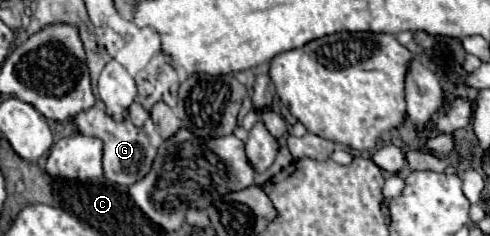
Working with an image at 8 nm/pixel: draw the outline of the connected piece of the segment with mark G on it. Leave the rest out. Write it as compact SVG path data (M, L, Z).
M96 101L96 105L88 111L82 111L80 115L76 115L74 123L78 125L82 135L92 135L92 137L100 137L104 141L104 175L106 179L118 183L118 185L134 185L138 181L142 181L142 177L146 177L146 173L150 173L152 163L156 159L156 149L150 145L148 137L138 131L130 119L116 123L114 119L110 119L104 113L104 103Z

